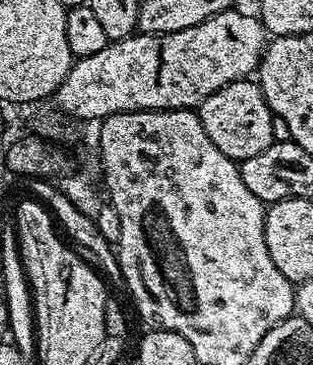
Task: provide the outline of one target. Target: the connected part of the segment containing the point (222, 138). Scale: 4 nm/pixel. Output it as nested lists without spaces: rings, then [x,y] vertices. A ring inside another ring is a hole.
[[[256,79],[236,80],[219,90],[200,104],[196,109],[198,118],[203,122],[203,130],[207,130],[207,138],[227,154],[227,158],[238,162],[247,158],[255,158],[255,154],[263,154],[267,146],[275,143],[273,111],[263,98],[263,90]]]

